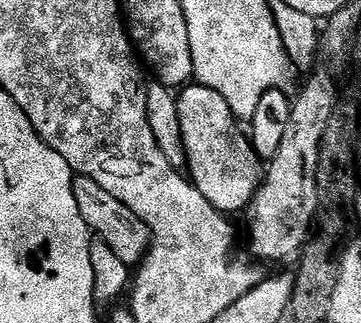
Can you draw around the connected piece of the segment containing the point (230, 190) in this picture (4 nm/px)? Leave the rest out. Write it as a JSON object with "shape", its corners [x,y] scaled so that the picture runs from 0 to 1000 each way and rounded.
{"shape":[[[540,257],[507,266],[488,316],[532,570],[609,659],[645,666],[684,650],[726,557],[726,498],[698,461],[690,415],[665,402],[668,378],[637,344],[637,319],[604,282]]]}

